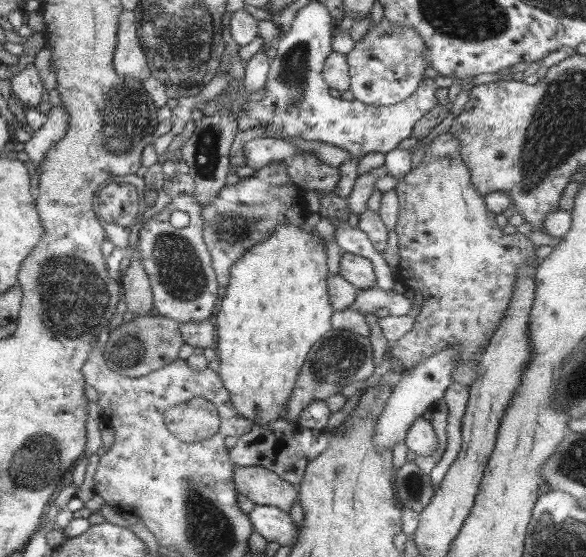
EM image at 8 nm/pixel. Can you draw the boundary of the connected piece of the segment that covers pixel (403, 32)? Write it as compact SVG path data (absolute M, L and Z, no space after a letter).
M381 18L381 22L367 30L363 35L363 39L354 43L353 49L346 54L348 62L348 75L351 78L349 91L353 94L353 99L371 106L391 106L400 104L413 95L417 87L422 83L424 77L423 72L427 67L428 61L425 60L425 47L421 42L420 35L410 28L393 28L388 25L385 19Z

